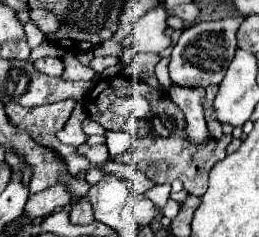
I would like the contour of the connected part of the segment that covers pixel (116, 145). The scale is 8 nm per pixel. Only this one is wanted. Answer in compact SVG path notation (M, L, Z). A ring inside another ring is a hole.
M108 131L106 139L108 139L108 161L114 161L120 153L124 153L128 149L132 135L124 133L124 131Z

